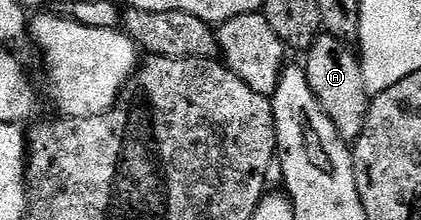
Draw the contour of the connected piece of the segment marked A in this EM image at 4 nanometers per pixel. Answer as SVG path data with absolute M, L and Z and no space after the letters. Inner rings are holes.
M330 33L320 34L315 44L306 52L305 70L321 110L333 121L344 140L354 141L359 138L367 123L369 92L363 80L363 64L354 50L346 47L344 40Z

